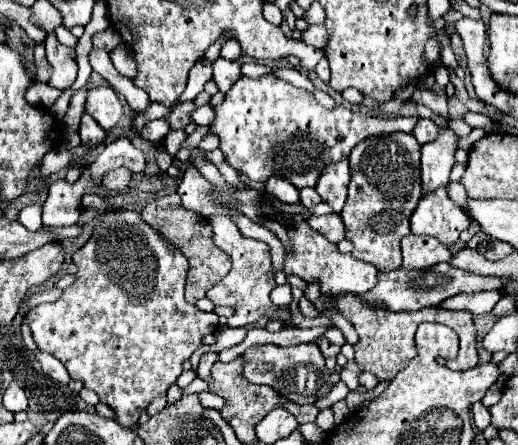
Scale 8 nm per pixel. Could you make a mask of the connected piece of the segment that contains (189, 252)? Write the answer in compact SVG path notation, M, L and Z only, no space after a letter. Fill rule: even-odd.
M169 194L169 196L149 202L141 210L141 218L151 228L155 228L155 232L159 232L167 242L175 244L175 248L179 248L183 252L183 256L187 258L187 262L189 262L189 274L187 274L187 284L185 284L185 300L187 302L195 304L199 298L203 298L207 294L207 290L211 286L215 286L231 270L229 256L225 252L221 252L211 240L213 230L211 230L209 220L203 218L201 214L185 210L181 206L179 194Z

